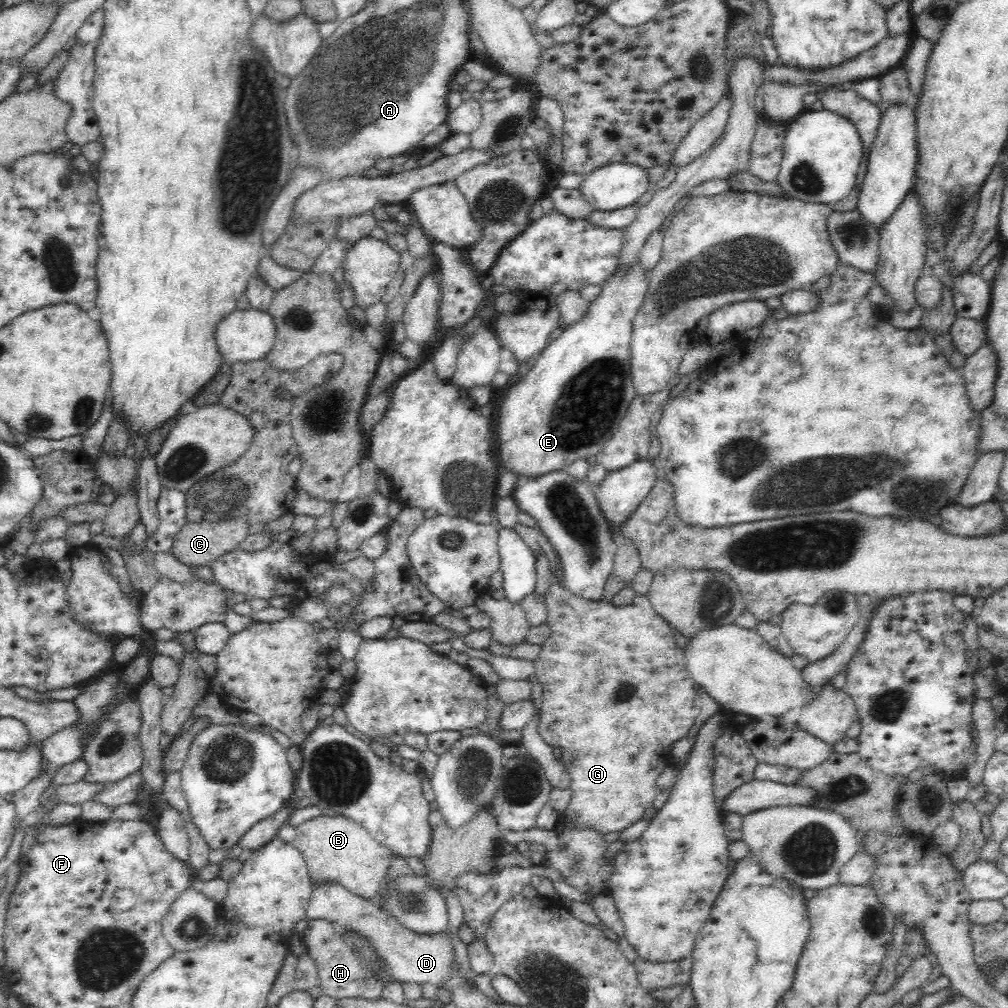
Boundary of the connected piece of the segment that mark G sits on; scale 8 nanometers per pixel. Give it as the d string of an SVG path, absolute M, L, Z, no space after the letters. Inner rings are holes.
M553 580L550 588L548 588L548 592L546 592L544 601L548 609L547 623L552 627L552 634L542 644L540 656L533 661L536 669L534 678L544 688L540 735L550 747L560 747L562 749L564 756L562 756L561 760L566 765L571 778L569 788L572 789L573 795L561 817L566 819L566 821L572 820L579 828L594 828L605 834L619 832L624 830L624 828L628 828L628 826L637 824L638 820L643 819L646 808L653 806L653 800L658 792L658 789L656 789L656 778L662 774L666 767L672 765L674 744L690 734L701 713L701 690L696 686L694 677L688 672L684 652L676 645L669 624L659 614L654 612L647 595L636 596L632 604L620 606L602 600L593 601L580 598L568 592L562 584L558 585Z

